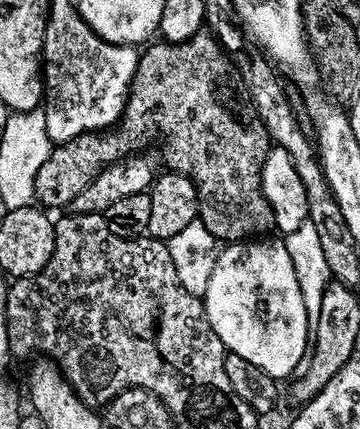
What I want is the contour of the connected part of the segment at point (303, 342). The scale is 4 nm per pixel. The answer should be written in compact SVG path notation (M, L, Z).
M272 238L232 242L221 247L216 266L210 276L210 286L206 288L206 294L202 299L210 326L214 334L218 334L225 349L238 354L238 358L246 358L246 362L254 362L254 366L266 370L266 374L280 382L283 381L283 376L291 377L301 367L309 351L310 317L302 290L298 286L298 274L294 274L294 262L290 262L286 246L279 239L268 239Z

